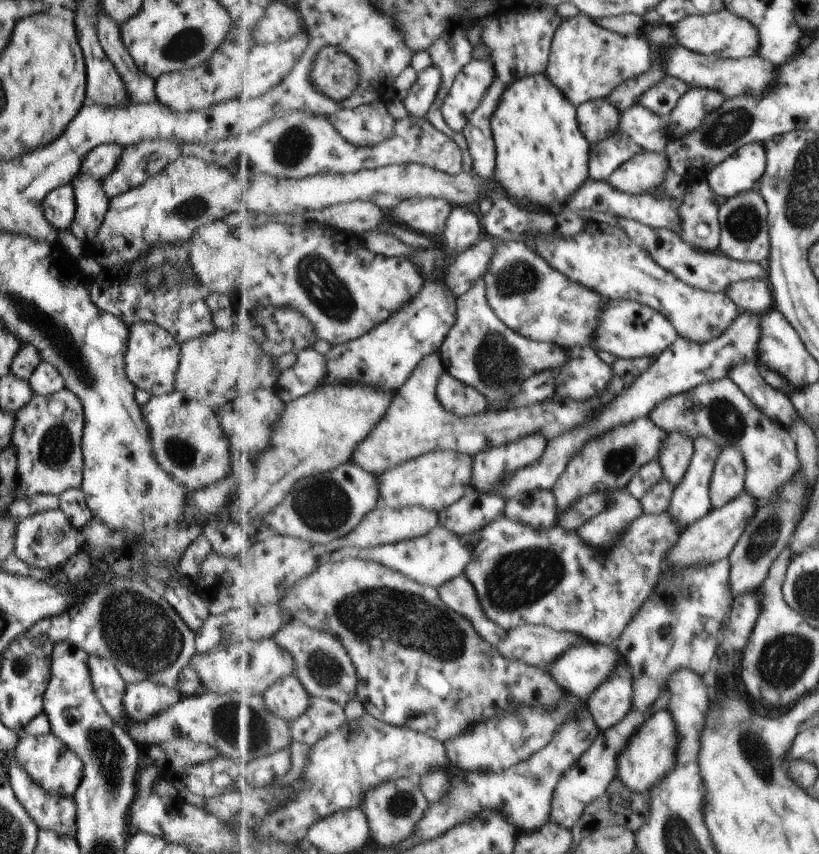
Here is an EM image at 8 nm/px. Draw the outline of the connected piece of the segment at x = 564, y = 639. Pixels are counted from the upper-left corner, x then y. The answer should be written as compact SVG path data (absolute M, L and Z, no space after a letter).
M525 624L507 631L497 648L508 660L548 669L567 650L586 642L579 634L557 631L546 625Z

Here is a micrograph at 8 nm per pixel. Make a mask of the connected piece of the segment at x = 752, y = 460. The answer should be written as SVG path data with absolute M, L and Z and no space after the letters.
M729 377L701 384L698 388L685 392L683 395L663 400L663 403L651 412L650 418L655 422L655 425L665 431L677 430L677 432L686 433L693 439L699 436L707 436L717 442L721 449L727 446L735 446L746 457L746 493L753 496L759 504L769 504L769 500L775 498L775 492L781 486L785 486L789 480L793 480L797 472L801 472L801 458L791 431L786 429L781 422L772 420L765 412L761 412L749 400L749 396Z

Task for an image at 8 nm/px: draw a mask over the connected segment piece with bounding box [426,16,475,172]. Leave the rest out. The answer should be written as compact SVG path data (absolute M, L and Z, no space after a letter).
M453 18L451 20L451 25L443 34L435 40L435 44L431 46L431 48L427 48L427 53L430 55L432 59L432 65L435 68L439 68L441 70L441 86L439 86L439 92L437 92L437 100L435 100L435 104L433 104L433 108L429 110L429 116L427 116L427 120L429 120L429 124L433 126L433 128L437 130L441 130L441 132L447 134L451 138L451 140L455 140L457 144L459 144L459 148L462 149L463 152L463 164L465 165L464 171L466 172L474 172L473 166L473 158L470 152L470 145L467 144L466 137L461 132L456 132L454 129L451 129L449 125L447 125L446 118L443 117L443 104L449 96L449 92L451 92L451 88L453 88L453 82L455 82L455 78L459 76L459 72L473 60L473 50L475 50L474 45L469 41L469 30L471 30L473 23L469 22L468 18Z

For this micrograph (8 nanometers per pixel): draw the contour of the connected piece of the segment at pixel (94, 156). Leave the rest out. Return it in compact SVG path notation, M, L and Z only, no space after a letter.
M117 144L98 145L87 152L79 166L79 173L93 176L97 181L103 180L107 174L113 172L122 150L121 146Z

